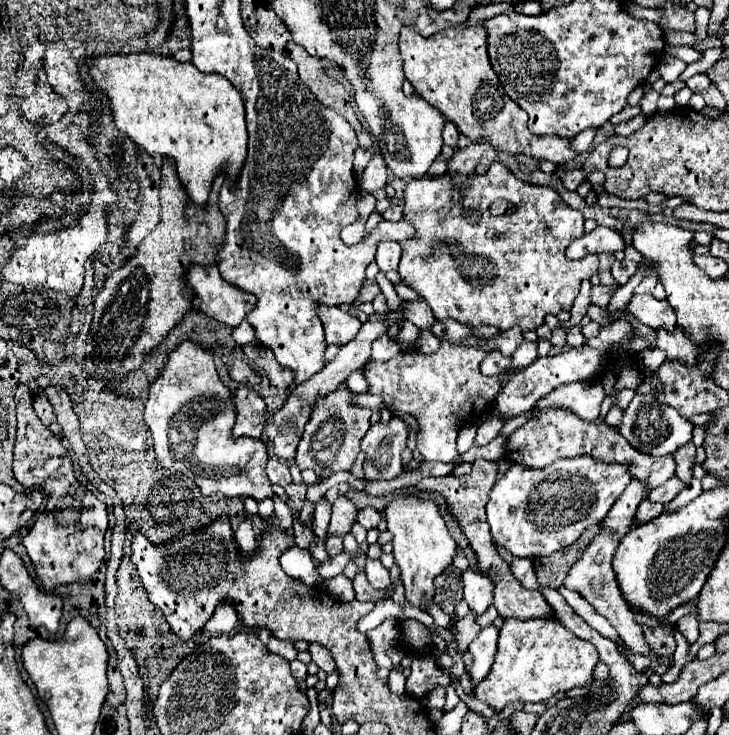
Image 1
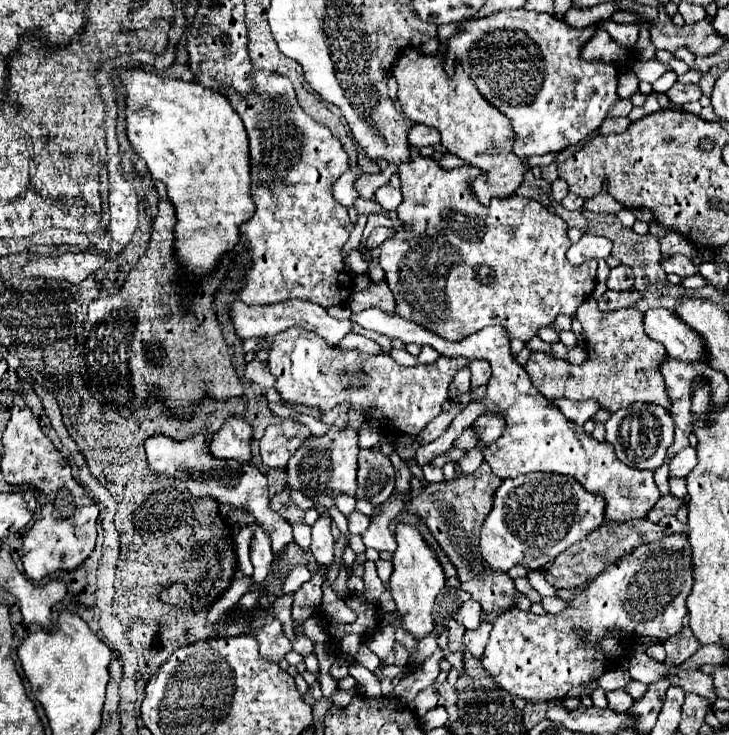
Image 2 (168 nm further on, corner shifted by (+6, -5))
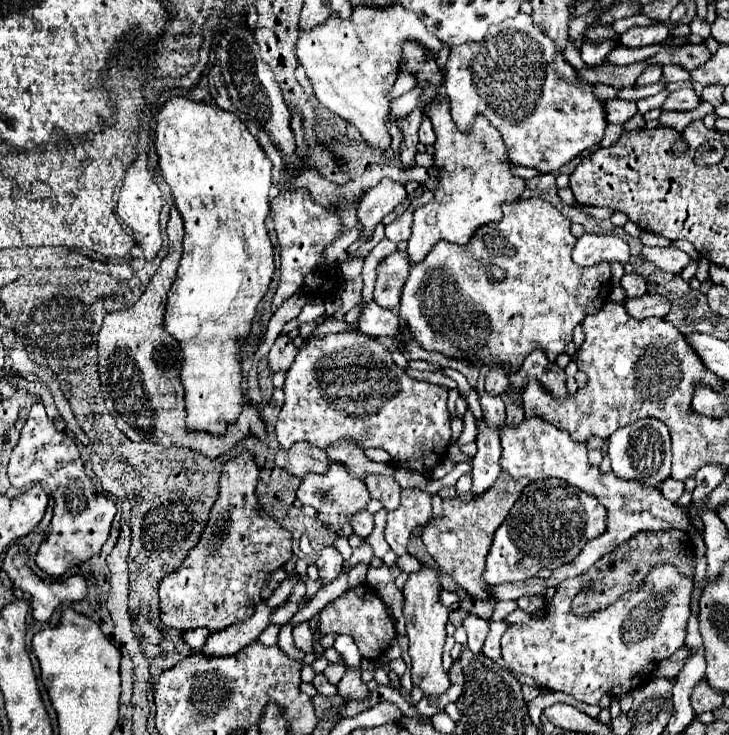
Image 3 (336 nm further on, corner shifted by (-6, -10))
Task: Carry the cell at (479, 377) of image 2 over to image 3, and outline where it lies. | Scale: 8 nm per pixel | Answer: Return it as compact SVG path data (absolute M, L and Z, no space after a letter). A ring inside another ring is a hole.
M484 391L484 395L480 397L480 405L482 405L484 417L488 419L488 423L492 423L492 425L498 427L506 419L504 401L500 399L500 395L492 395L492 393Z

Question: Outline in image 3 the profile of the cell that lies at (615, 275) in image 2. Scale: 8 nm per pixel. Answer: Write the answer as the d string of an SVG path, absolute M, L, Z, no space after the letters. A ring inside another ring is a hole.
M626 273L620 281L626 297L640 297L646 293L646 279L638 273Z

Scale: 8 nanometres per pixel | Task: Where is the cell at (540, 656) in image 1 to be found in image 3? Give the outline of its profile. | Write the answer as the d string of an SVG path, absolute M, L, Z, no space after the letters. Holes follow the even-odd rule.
M662 563L652 567L640 587L626 591L618 601L614 601L606 609L594 611L588 617L576 617L570 607L572 597L588 583L590 579L586 575L566 579L556 589L556 595L546 603L546 615L540 621L530 621L528 625L510 625L502 635L502 661L508 671L528 675L544 689L562 691L578 701L596 705L604 695L626 695L632 689L640 687L642 679L648 681L658 661L670 657L676 649L684 645L686 625L690 617L692 579L684 573L678 573L672 563Z

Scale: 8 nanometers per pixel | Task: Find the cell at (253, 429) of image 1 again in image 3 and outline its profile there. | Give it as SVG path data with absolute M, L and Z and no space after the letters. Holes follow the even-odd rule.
M242 451L238 457L224 463L220 473L220 495L210 511L210 519L200 543L188 553L184 563L174 573L168 573L160 583L160 619L164 625L180 631L188 631L192 627L210 627L210 631L220 631L236 621L250 617L256 603L260 601L260 591L268 585L268 575L280 569L284 559L288 559L292 545L290 533L260 511L254 495L256 481L258 465L250 451Z

